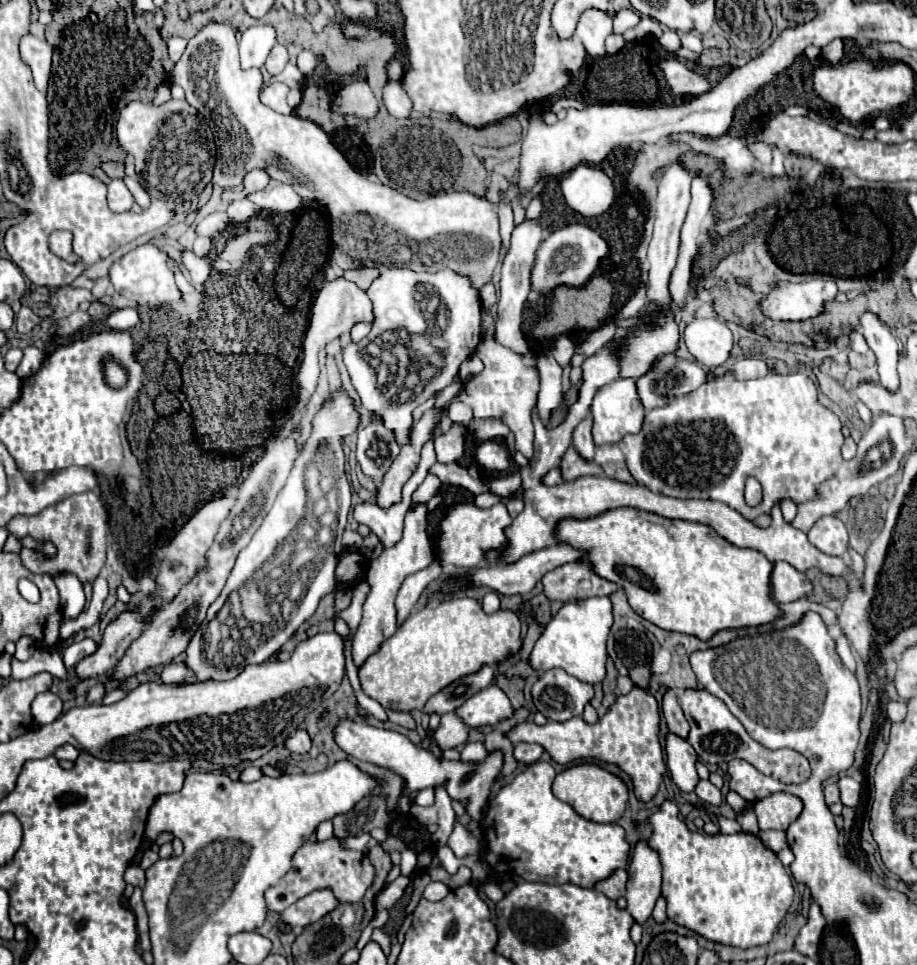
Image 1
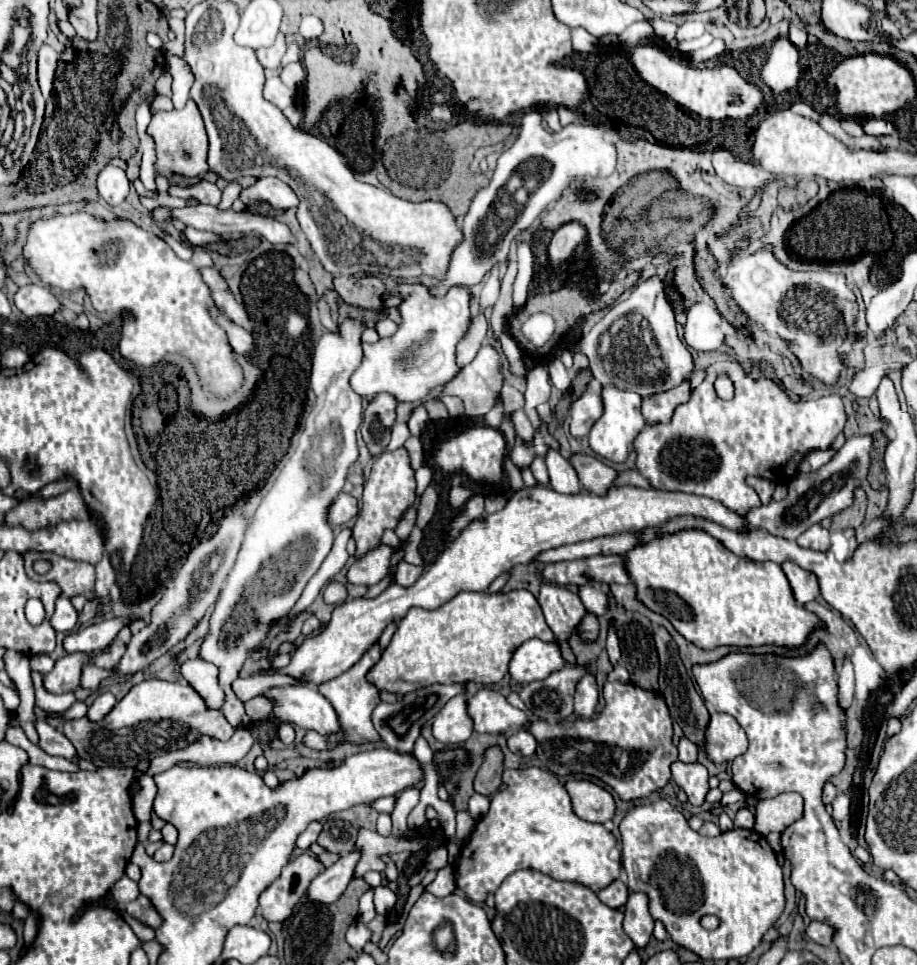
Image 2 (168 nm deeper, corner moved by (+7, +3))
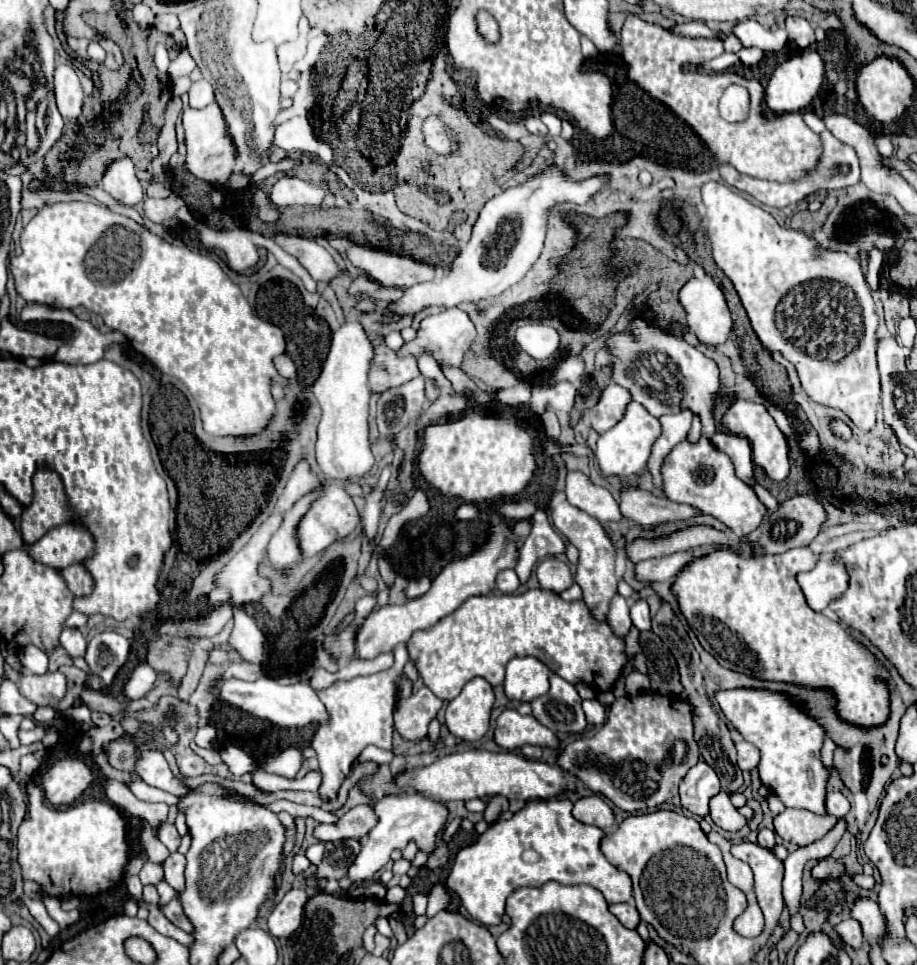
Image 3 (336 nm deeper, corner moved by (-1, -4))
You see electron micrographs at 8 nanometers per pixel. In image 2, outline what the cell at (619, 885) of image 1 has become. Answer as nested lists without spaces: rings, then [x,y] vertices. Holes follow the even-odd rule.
[[[616,879],[616,881],[612,881],[606,889],[600,889],[600,891],[598,891],[598,899],[600,899],[602,903],[606,903],[608,907],[616,909],[616,907],[622,907],[622,905],[626,903],[626,899],[628,899],[628,889],[626,889],[626,885],[624,885],[620,879]]]

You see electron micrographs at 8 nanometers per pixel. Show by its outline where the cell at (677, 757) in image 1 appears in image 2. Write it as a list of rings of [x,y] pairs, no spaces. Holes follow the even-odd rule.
[[[674,761],[674,765],[670,765],[672,771],[672,781],[688,795],[688,801],[692,805],[700,805],[704,803],[704,795],[708,793],[708,771],[704,765],[694,763],[694,765],[686,765],[684,761]]]

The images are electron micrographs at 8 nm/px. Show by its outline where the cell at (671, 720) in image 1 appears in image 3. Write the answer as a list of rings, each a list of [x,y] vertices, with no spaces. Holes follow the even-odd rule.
[[[704,760],[690,768],[680,784],[682,806],[700,818],[706,818],[710,814],[710,798],[716,796],[718,792],[720,780]]]

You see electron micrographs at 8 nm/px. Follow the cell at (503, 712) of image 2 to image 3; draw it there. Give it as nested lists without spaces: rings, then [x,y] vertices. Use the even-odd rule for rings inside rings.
[[[504,710],[496,720],[494,742],[506,750],[516,750],[524,744],[560,748],[560,740],[552,730],[542,726],[534,716],[522,716],[516,710]]]

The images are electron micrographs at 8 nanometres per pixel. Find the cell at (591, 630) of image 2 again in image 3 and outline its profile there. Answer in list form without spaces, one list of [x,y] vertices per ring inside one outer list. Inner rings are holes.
[[[554,494],[548,508],[552,512],[554,528],[562,536],[566,536],[568,542],[572,542],[580,552],[574,580],[584,592],[584,602],[592,608],[592,612],[598,620],[604,620],[606,614],[608,614],[610,598],[616,594],[616,584],[618,584],[616,572],[614,572],[614,568],[616,568],[616,550],[612,546],[612,540],[610,540],[610,536],[606,534],[604,526],[598,520],[594,520],[590,514],[570,506],[564,494]]]

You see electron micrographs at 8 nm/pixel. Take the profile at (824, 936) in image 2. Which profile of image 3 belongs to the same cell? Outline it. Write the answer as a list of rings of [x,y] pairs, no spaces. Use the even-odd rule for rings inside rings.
[[[848,918],[848,920],[840,922],[840,924],[836,924],[834,930],[836,930],[838,936],[842,938],[842,942],[848,944],[848,946],[852,946],[852,948],[860,948],[860,946],[864,944],[862,926],[860,926],[858,920],[854,920],[854,918]]]

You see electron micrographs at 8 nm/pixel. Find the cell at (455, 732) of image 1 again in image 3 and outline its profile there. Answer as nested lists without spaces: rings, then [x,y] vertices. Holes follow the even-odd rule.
[[[472,678],[446,708],[448,730],[468,742],[480,740],[490,728],[494,690],[484,678]]]

